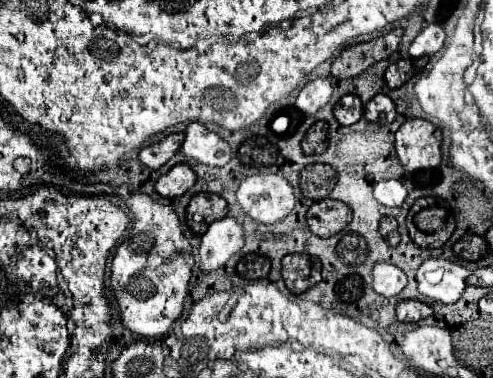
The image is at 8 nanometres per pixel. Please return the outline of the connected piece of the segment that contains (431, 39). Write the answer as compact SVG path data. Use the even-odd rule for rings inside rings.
M428 24L412 42L410 46L410 56L420 58L420 56L430 56L436 54L446 40L446 32L440 24Z

